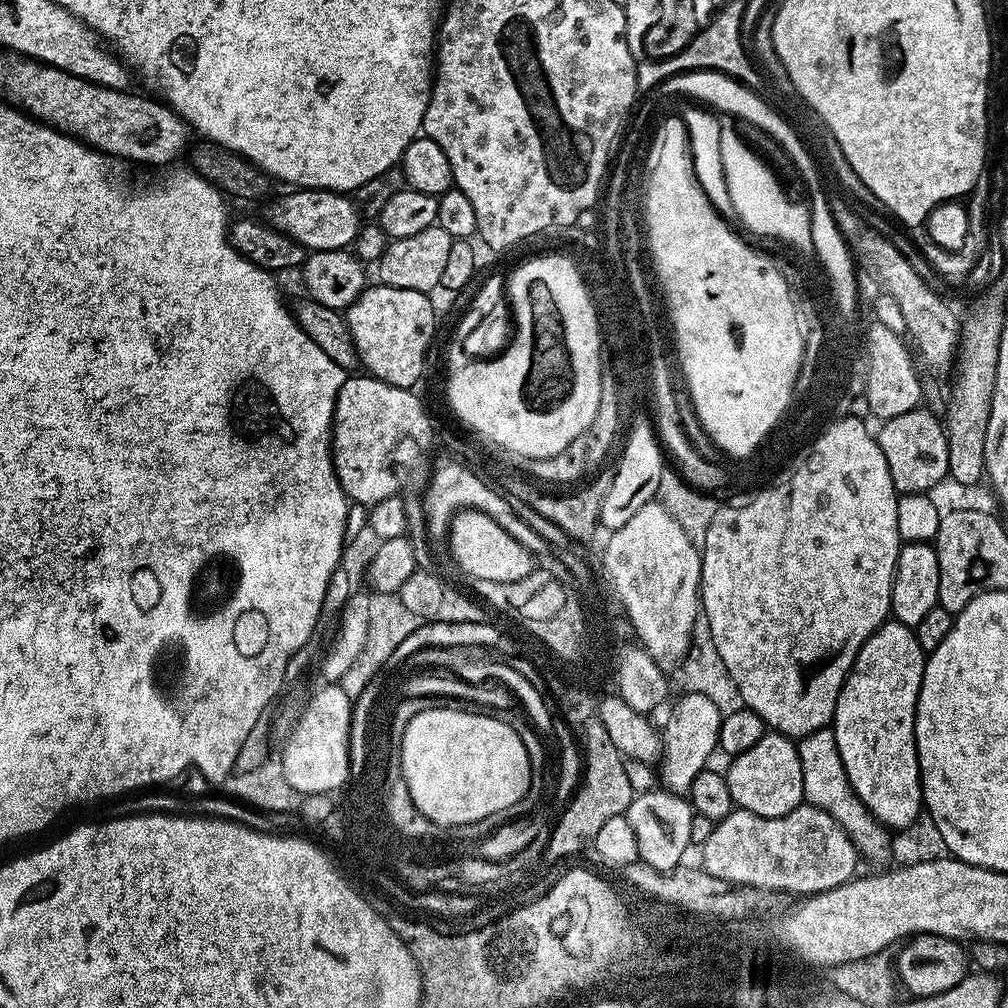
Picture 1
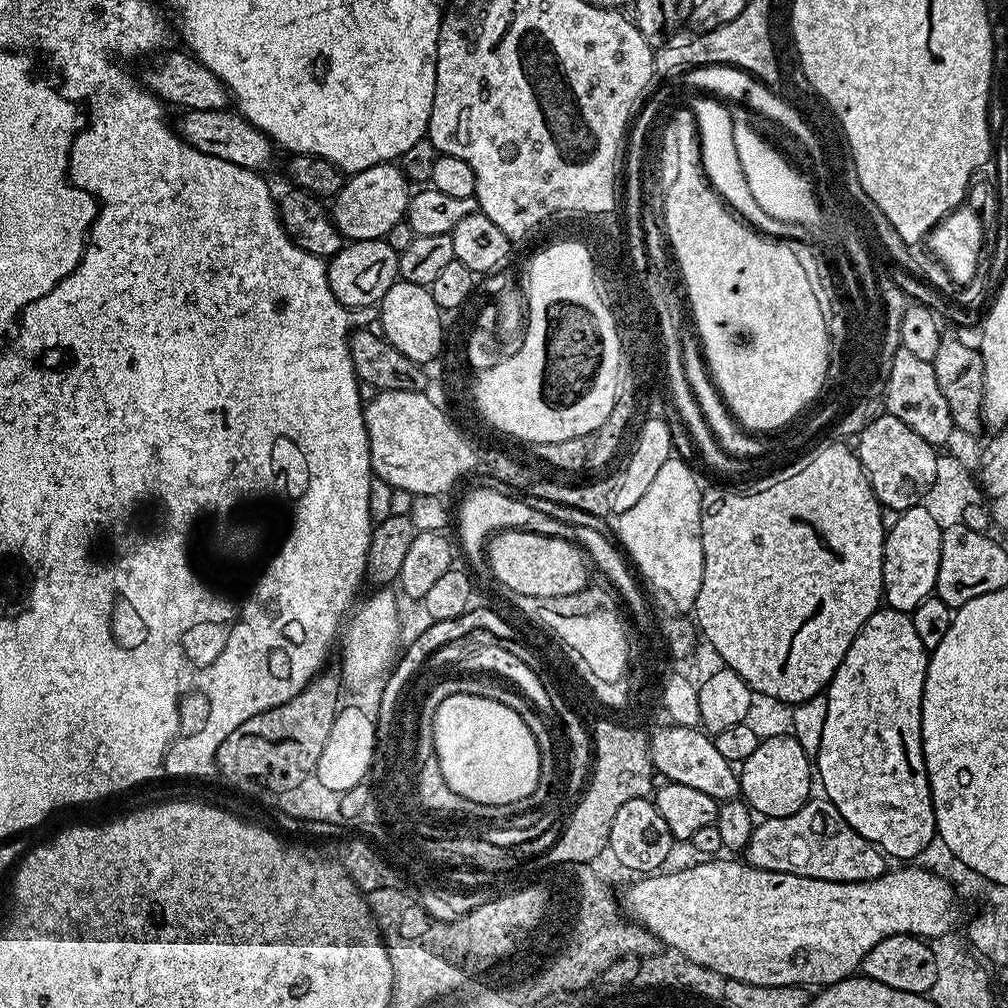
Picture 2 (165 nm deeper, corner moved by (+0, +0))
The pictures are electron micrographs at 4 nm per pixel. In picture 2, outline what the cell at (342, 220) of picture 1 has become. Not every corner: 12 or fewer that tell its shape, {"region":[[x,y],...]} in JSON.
{"region":[[395,163],[351,173],[331,197],[345,241],[383,240],[408,215]]}

